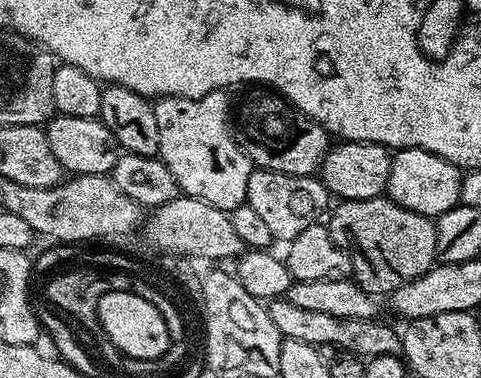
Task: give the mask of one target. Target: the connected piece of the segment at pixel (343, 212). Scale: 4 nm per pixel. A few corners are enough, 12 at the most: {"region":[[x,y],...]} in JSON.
{"region":[[388,197],[328,215],[352,278],[389,297],[435,266],[434,219]]}

